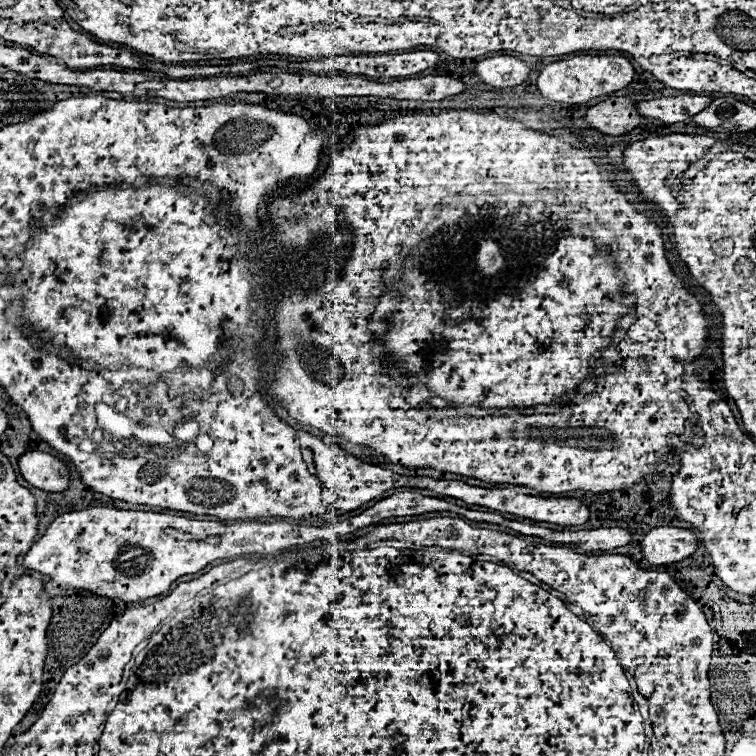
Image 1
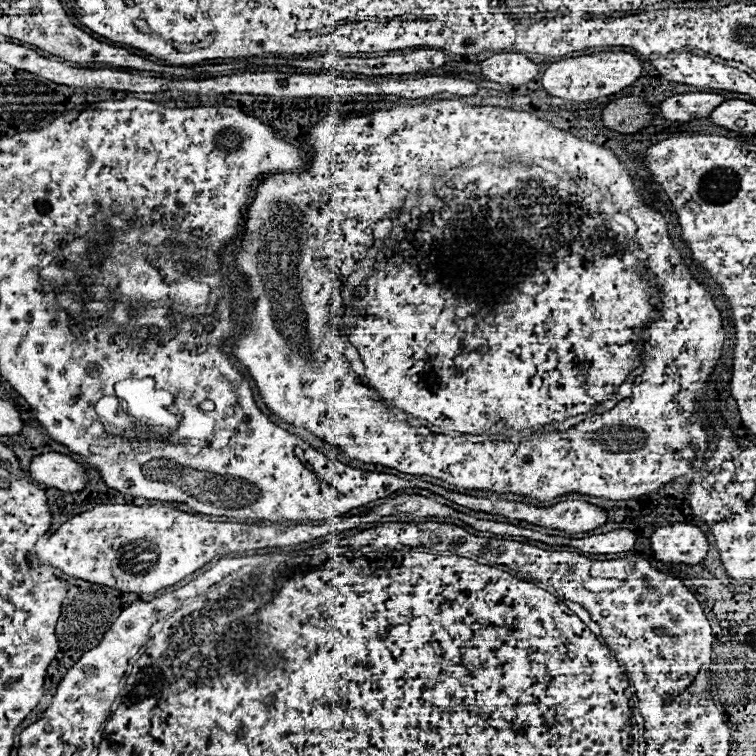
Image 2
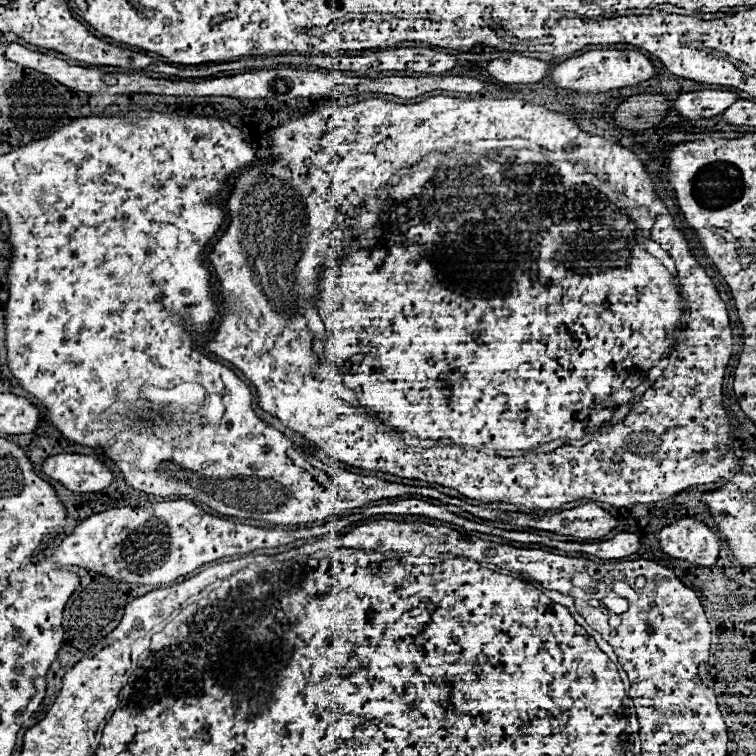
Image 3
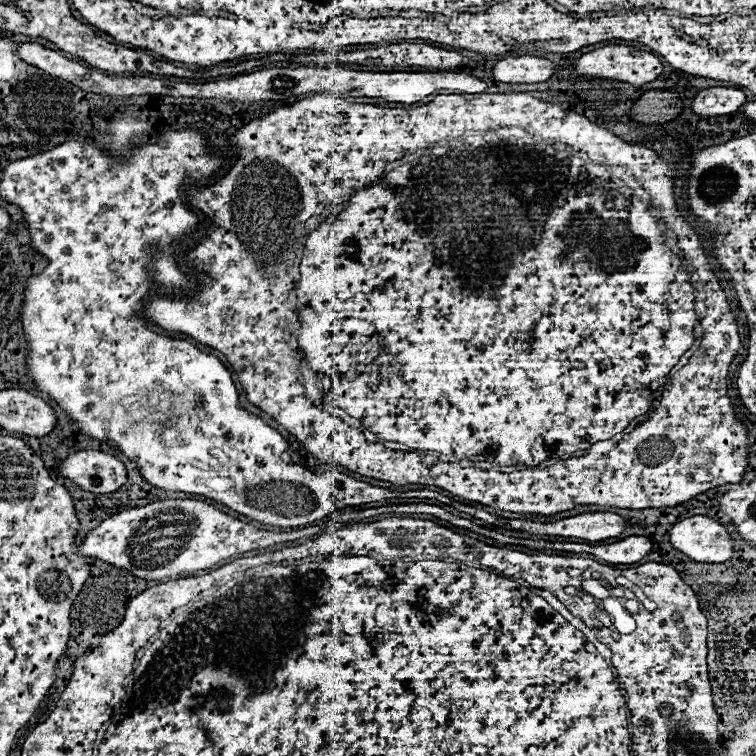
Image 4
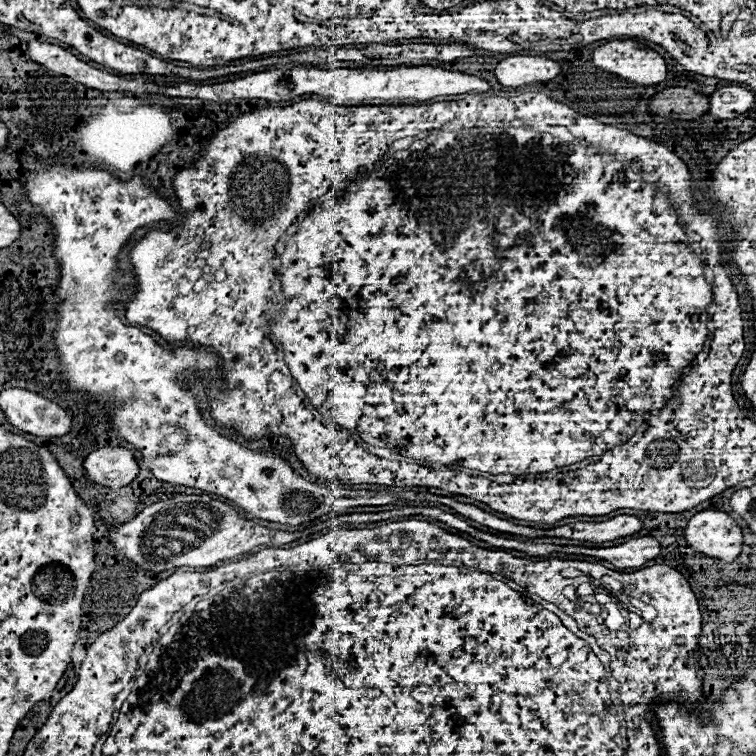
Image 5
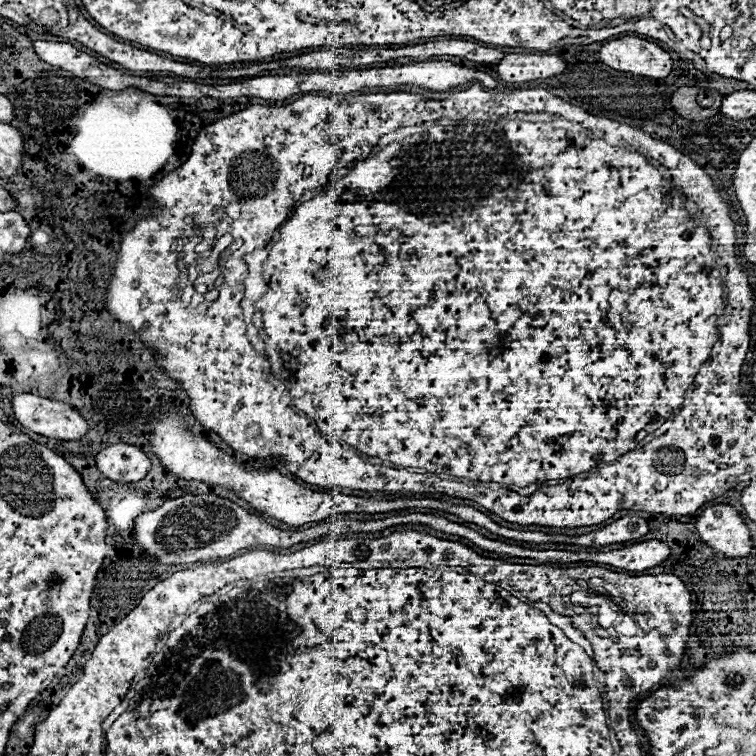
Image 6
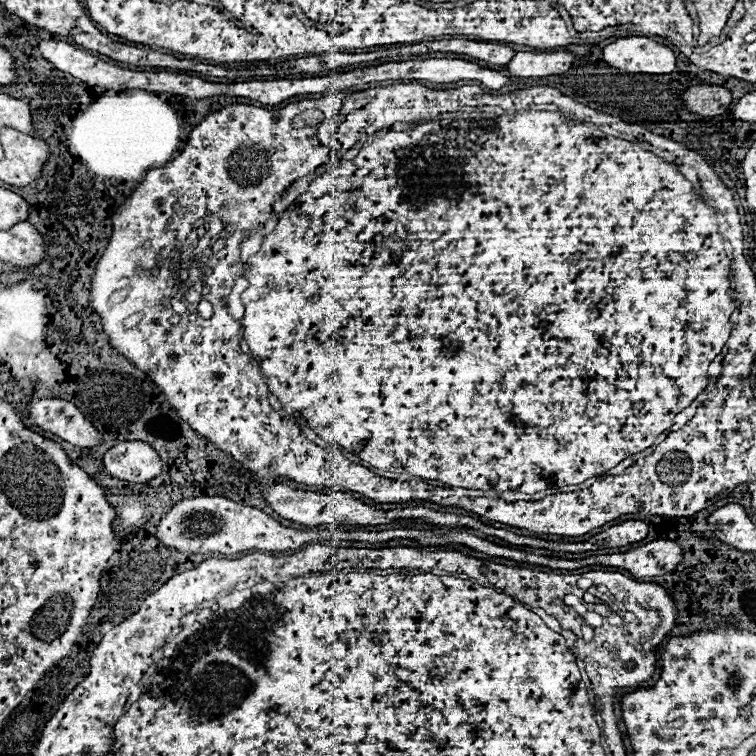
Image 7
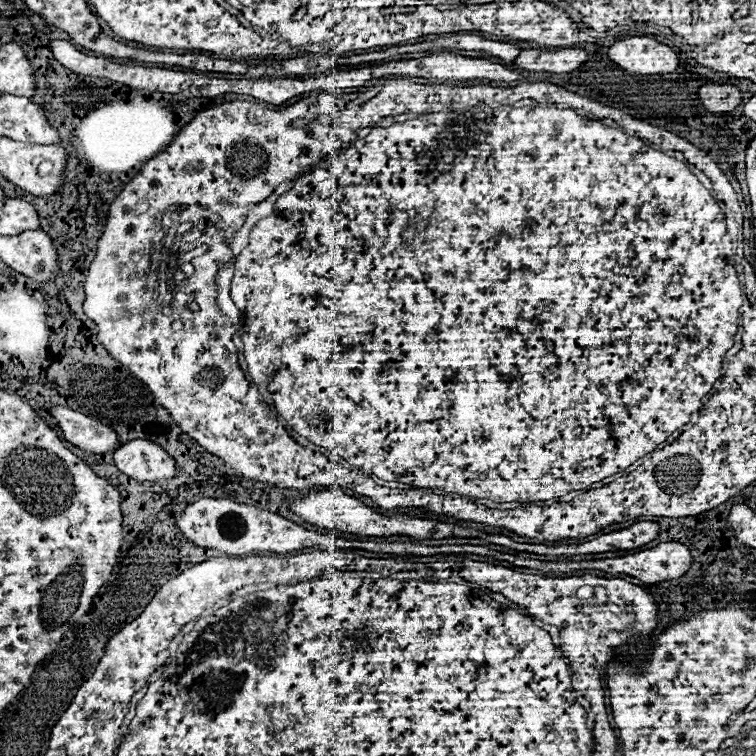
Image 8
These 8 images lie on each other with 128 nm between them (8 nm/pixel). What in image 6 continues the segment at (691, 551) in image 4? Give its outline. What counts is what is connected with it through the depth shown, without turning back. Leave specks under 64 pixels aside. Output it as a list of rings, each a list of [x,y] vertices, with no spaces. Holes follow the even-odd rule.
[[[728,504],[706,508],[696,518],[696,528],[702,542],[728,558],[742,558],[750,554],[750,530],[746,528],[740,512]]]

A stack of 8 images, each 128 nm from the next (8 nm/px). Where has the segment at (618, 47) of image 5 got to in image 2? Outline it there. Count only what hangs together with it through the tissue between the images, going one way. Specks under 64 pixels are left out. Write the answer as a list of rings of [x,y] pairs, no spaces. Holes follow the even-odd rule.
[[[596,52],[596,54],[566,58],[550,64],[542,76],[542,84],[546,92],[552,96],[586,102],[586,100],[596,100],[616,94],[622,88],[634,84],[640,76],[642,76],[642,64],[638,56],[628,52]]]

